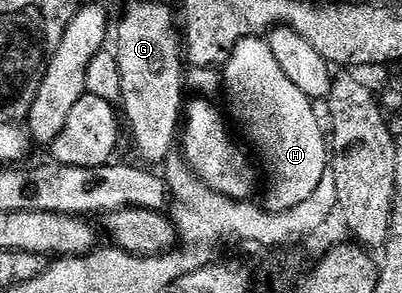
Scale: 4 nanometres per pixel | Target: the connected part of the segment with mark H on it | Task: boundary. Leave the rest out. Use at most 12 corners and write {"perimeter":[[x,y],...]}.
{"perimeter":[[268,38],[223,64],[228,114],[261,158],[264,209],[294,209],[330,166],[314,100]]}

